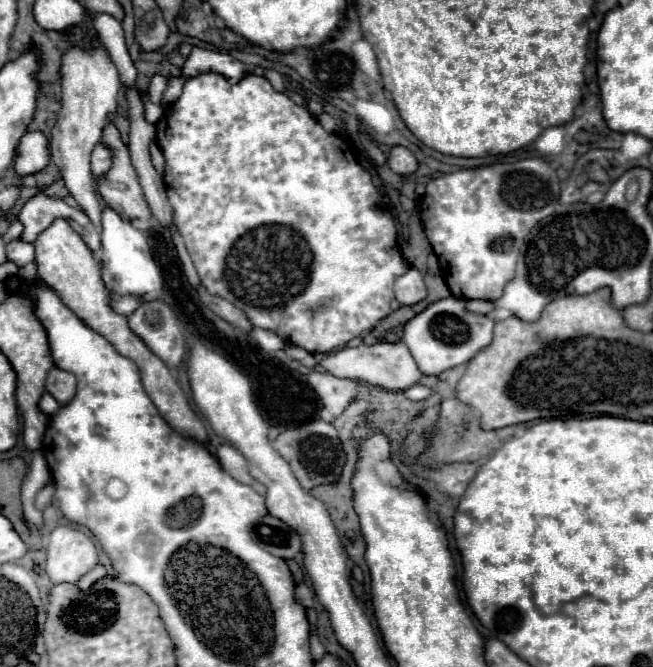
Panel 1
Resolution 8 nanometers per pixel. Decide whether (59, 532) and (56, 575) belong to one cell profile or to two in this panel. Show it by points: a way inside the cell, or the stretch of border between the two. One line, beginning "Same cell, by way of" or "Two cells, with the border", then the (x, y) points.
Same cell, by way of (63, 554)

